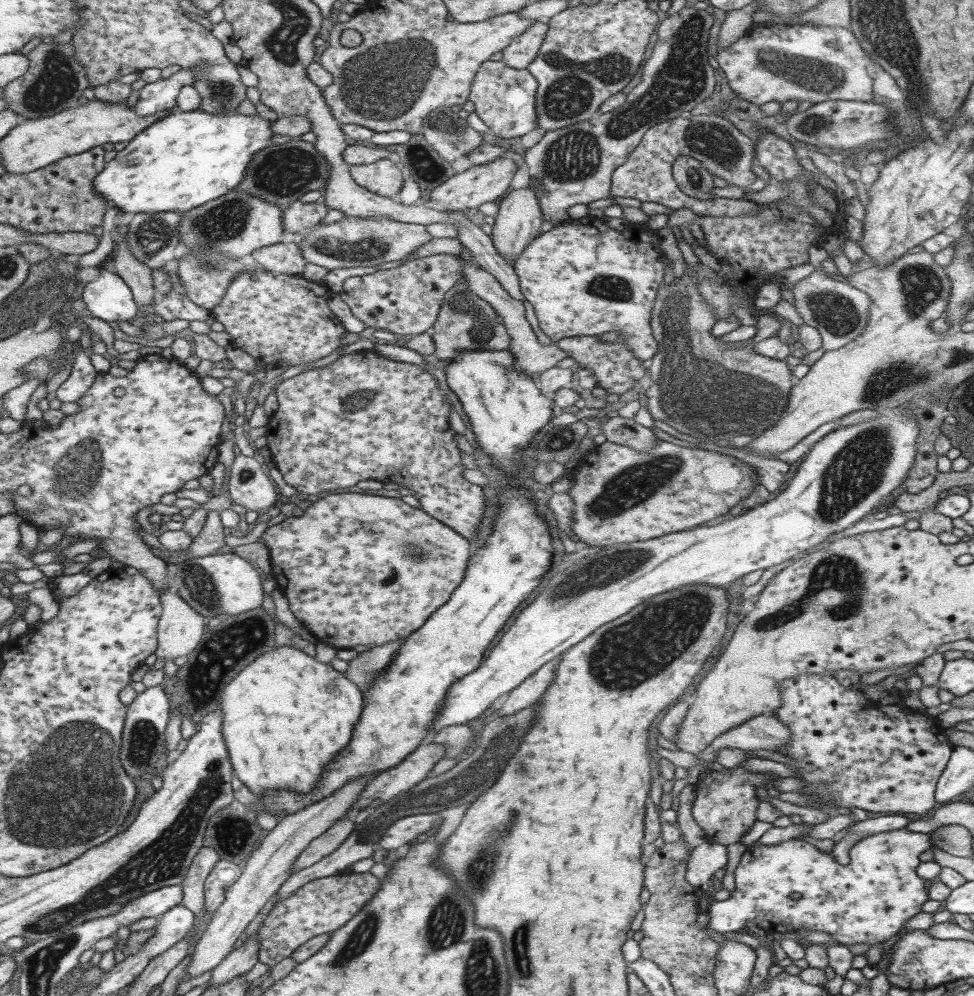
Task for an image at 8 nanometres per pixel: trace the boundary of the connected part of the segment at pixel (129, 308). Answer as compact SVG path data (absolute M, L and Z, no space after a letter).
M102 270L96 280L86 283L83 287L86 311L96 318L117 323L118 320L128 322L138 314L139 308L133 297L131 288L112 270Z

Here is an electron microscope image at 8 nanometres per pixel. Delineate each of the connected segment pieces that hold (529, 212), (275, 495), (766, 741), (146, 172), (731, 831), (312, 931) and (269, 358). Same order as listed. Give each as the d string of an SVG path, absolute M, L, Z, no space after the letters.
M525 187L518 190L509 190L499 205L498 214L495 216L495 224L492 226L492 240L498 252L505 258L508 264L514 264L522 254L526 246L541 234L542 212L539 196L534 187Z
M238 454L230 466L228 490L236 505L247 510L264 510L282 498L264 463L257 456Z
M756 715L754 718L727 730L715 738L708 748L700 754L694 754L702 762L715 762L714 755L722 748L740 748L740 750L775 750L791 740L791 730L778 717Z
M174 112L138 133L124 150L120 150L119 155L94 177L93 190L103 196L110 207L115 206L122 213L188 212L236 188L254 154L258 154L258 150L264 150L266 146L272 146L271 139L275 132L270 124L272 122L262 119L259 114L252 117L242 116L238 112Z
M738 765L726 768L726 772L708 771L696 785L696 799L692 806L692 816L698 826L703 828L711 843L728 846L736 844L753 828L756 819L756 809L759 804L756 790L776 790L769 783L773 779L771 772L754 773Z
M347 872L311 880L278 901L259 928L259 962L273 967L291 956L301 944L344 926L376 894L382 879L368 872Z
M274 271L240 273L227 286L220 304L210 311L210 314L215 320L222 322L224 330L230 334L230 345L247 352L259 364L265 367L280 364L296 366L318 361L344 346L346 328L328 307L328 300L331 299L332 295L325 284L306 280L303 276L287 275Z

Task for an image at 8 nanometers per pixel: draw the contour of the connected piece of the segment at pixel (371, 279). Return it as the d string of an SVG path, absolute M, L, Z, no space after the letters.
M444 253L424 258L410 258L407 263L396 268L380 269L373 274L349 277L343 282L342 292L339 292L339 295L349 306L352 314L367 327L390 331L394 334L418 335L431 330L437 321L444 295L463 278L463 268L459 257Z

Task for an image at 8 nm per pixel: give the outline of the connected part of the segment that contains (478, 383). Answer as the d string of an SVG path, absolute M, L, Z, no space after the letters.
M507 349L504 350L481 350L481 351L458 351L456 358L452 360L445 369L447 382L452 392L461 400L466 414L469 416L468 424L476 436L479 449L490 454L494 463L505 468L505 471L514 474L512 470L520 470L522 466L522 455L520 450L524 450L539 436L539 431L557 414L554 400L541 393L536 387L532 377L526 373L515 369L514 356Z

